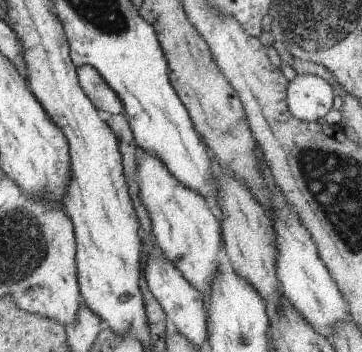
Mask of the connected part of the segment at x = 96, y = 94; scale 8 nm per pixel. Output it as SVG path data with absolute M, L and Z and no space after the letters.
M88 65L76 66L76 73L82 91L96 106L96 109L106 111L111 115L124 112L120 98L110 89L110 86L100 77L100 73L94 67Z

